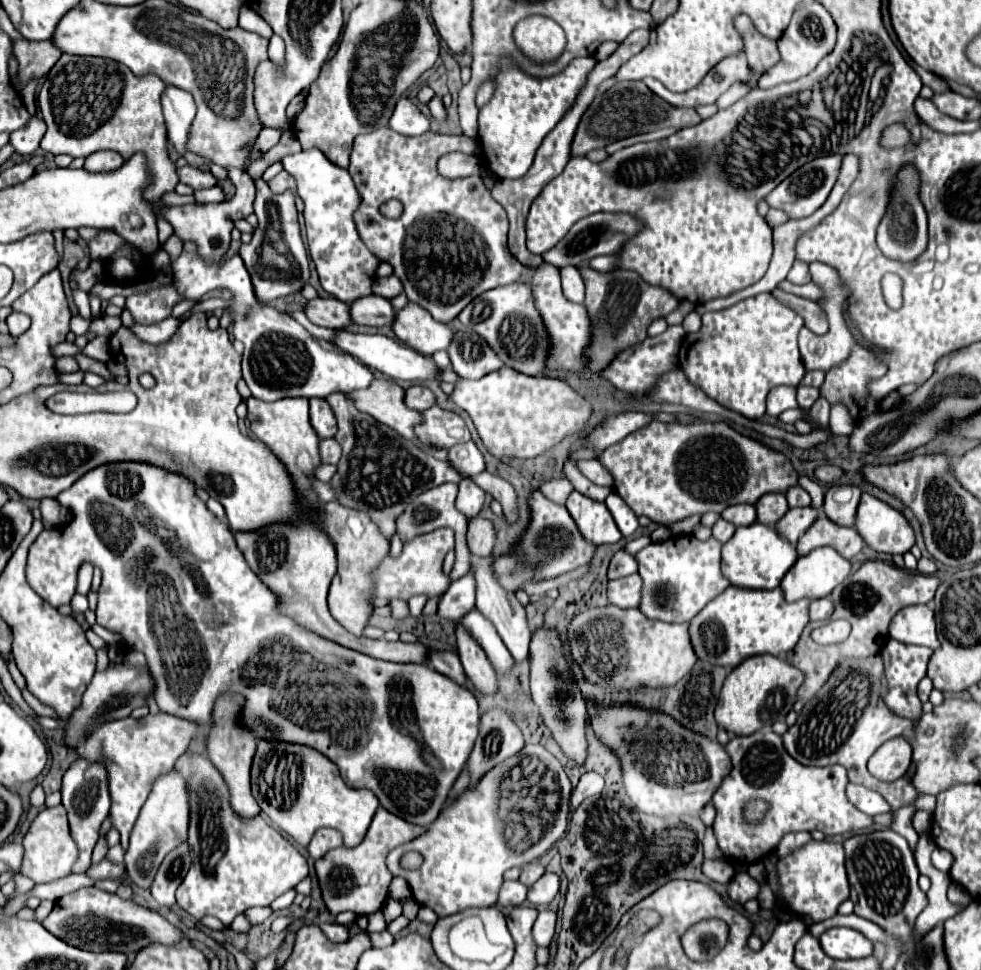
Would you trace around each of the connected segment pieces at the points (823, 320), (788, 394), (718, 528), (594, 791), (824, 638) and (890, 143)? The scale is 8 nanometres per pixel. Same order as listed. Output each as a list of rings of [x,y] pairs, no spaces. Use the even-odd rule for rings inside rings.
[[[796,299],[796,305],[790,305],[792,311],[796,311],[802,319],[804,319],[804,325],[812,331],[812,333],[826,333],[828,331],[828,317],[826,317],[826,311],[810,301],[810,299]]]
[[[784,385],[782,387],[774,387],[768,393],[768,415],[778,417],[786,409],[800,409],[802,411],[802,419],[812,423],[810,421],[810,413],[796,403],[796,387],[784,387]]]
[[[718,519],[716,525],[712,527],[712,535],[714,535],[718,541],[722,541],[722,543],[726,543],[726,541],[734,535],[734,531],[736,531],[736,527],[734,527],[730,521],[724,521],[724,519]]]
[[[584,773],[580,783],[572,789],[570,795],[570,811],[574,811],[586,797],[590,795],[598,795],[604,787],[604,779],[598,773]]]
[[[830,621],[828,625],[818,627],[818,629],[812,633],[812,639],[814,639],[816,643],[824,643],[824,645],[828,645],[828,643],[840,643],[840,641],[844,641],[844,637],[846,637],[846,627],[844,627],[844,623],[846,623],[846,621]]]
[[[892,123],[890,127],[886,127],[886,131],[882,131],[880,147],[894,149],[894,147],[906,147],[908,143],[910,143],[910,131],[902,123]]]

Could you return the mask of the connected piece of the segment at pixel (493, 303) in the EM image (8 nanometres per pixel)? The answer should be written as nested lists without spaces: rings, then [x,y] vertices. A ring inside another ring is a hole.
[[[514,283],[506,287],[490,289],[476,299],[472,299],[462,313],[458,315],[464,327],[476,331],[482,335],[490,347],[498,353],[498,357],[504,361],[506,367],[516,369],[524,375],[542,375],[546,373],[544,359],[546,359],[546,331],[542,325],[542,319],[534,307],[532,291],[524,283]]]

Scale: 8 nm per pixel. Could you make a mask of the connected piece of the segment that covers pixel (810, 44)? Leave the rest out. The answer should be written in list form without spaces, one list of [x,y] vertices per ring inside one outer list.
[[[802,1],[802,3],[796,7],[796,11],[794,11],[788,29],[786,29],[784,35],[778,39],[780,61],[778,61],[774,67],[770,67],[770,69],[758,79],[756,87],[758,87],[758,89],[774,89],[778,100],[784,96],[796,94],[794,93],[794,81],[813,72],[814,67],[818,65],[818,61],[834,49],[834,43],[836,43],[836,25],[834,25],[830,13],[828,13],[818,1]]]

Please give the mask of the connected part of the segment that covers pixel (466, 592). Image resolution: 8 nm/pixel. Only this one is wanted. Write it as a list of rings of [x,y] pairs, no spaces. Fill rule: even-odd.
[[[466,573],[462,579],[452,581],[452,585],[438,603],[438,617],[460,621],[462,615],[466,615],[474,607],[474,593],[476,593],[476,583],[472,573]]]

